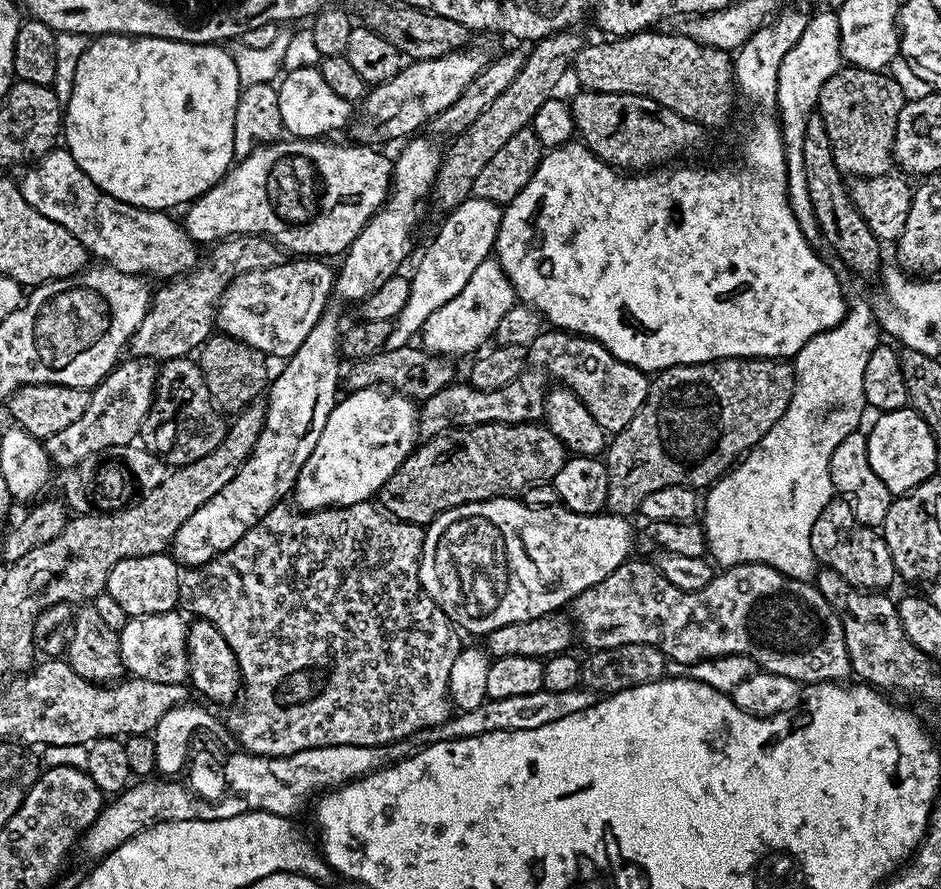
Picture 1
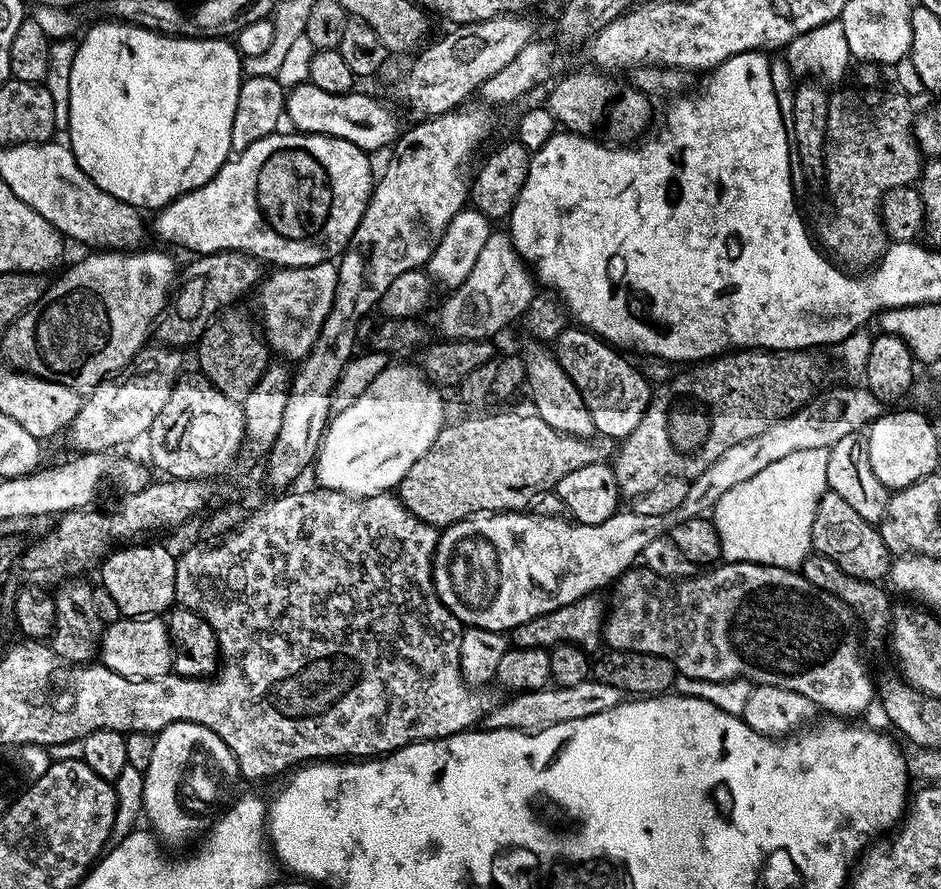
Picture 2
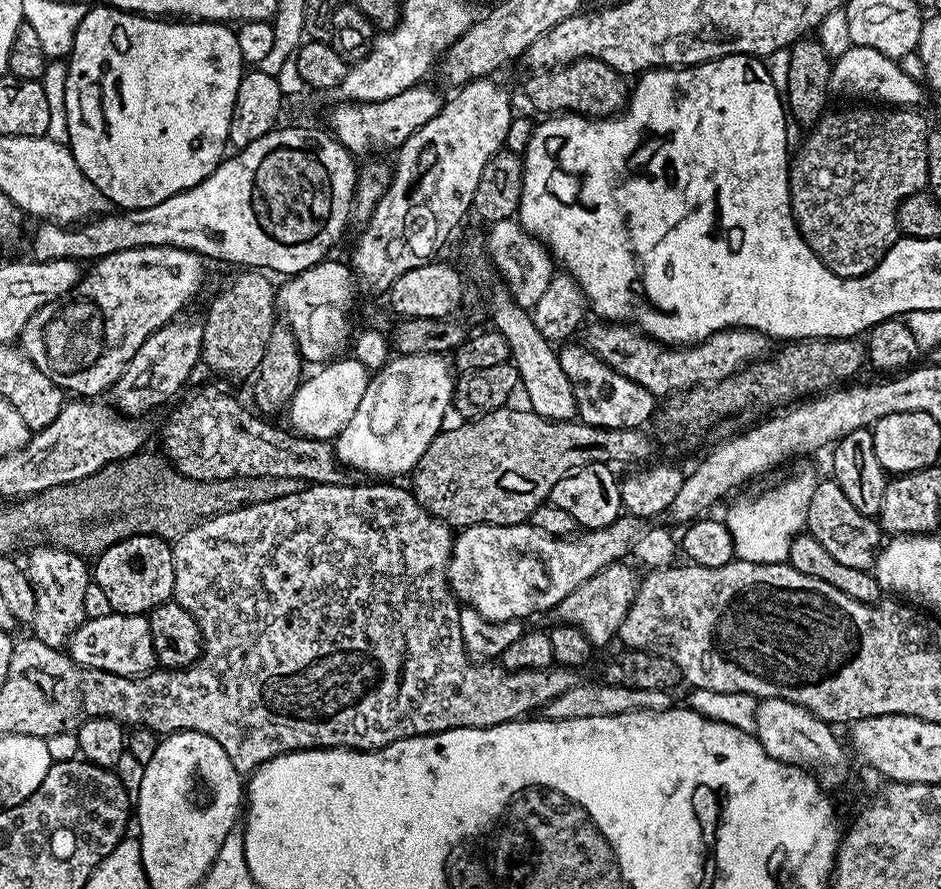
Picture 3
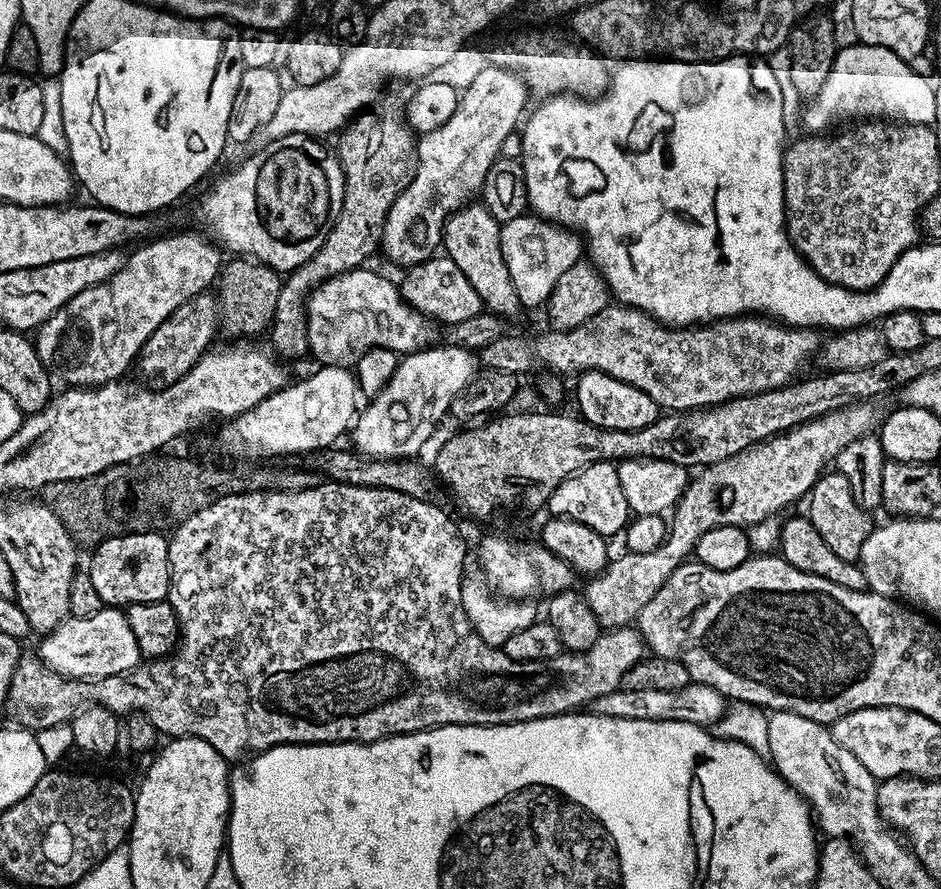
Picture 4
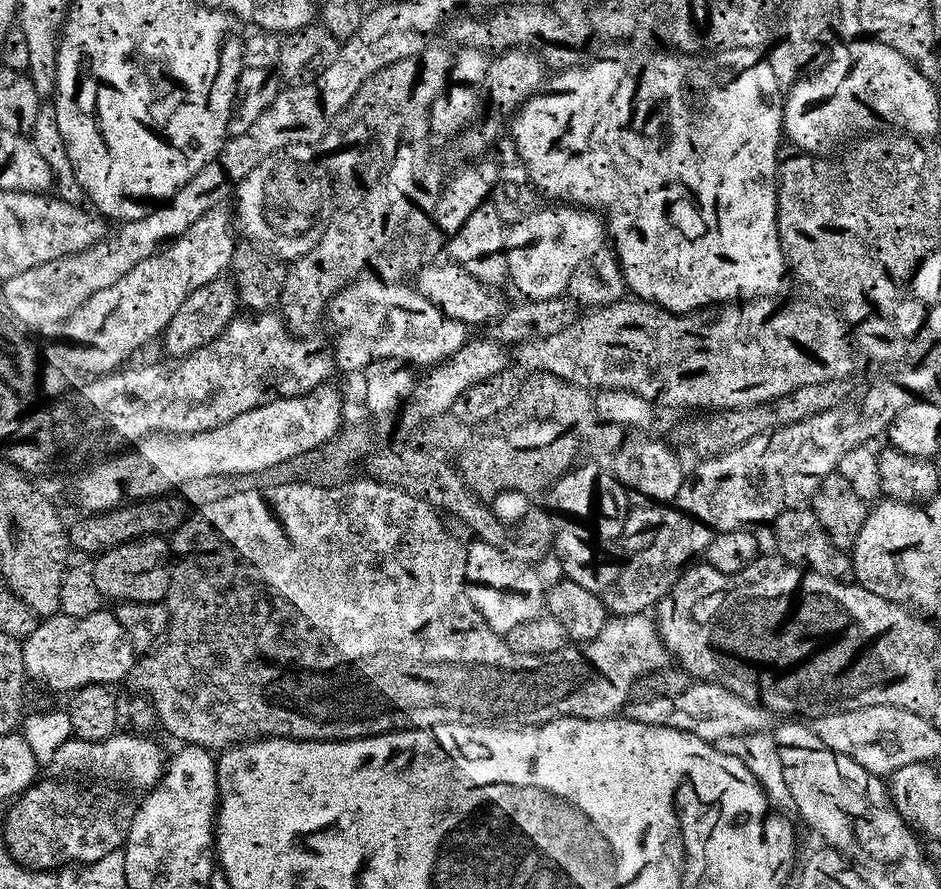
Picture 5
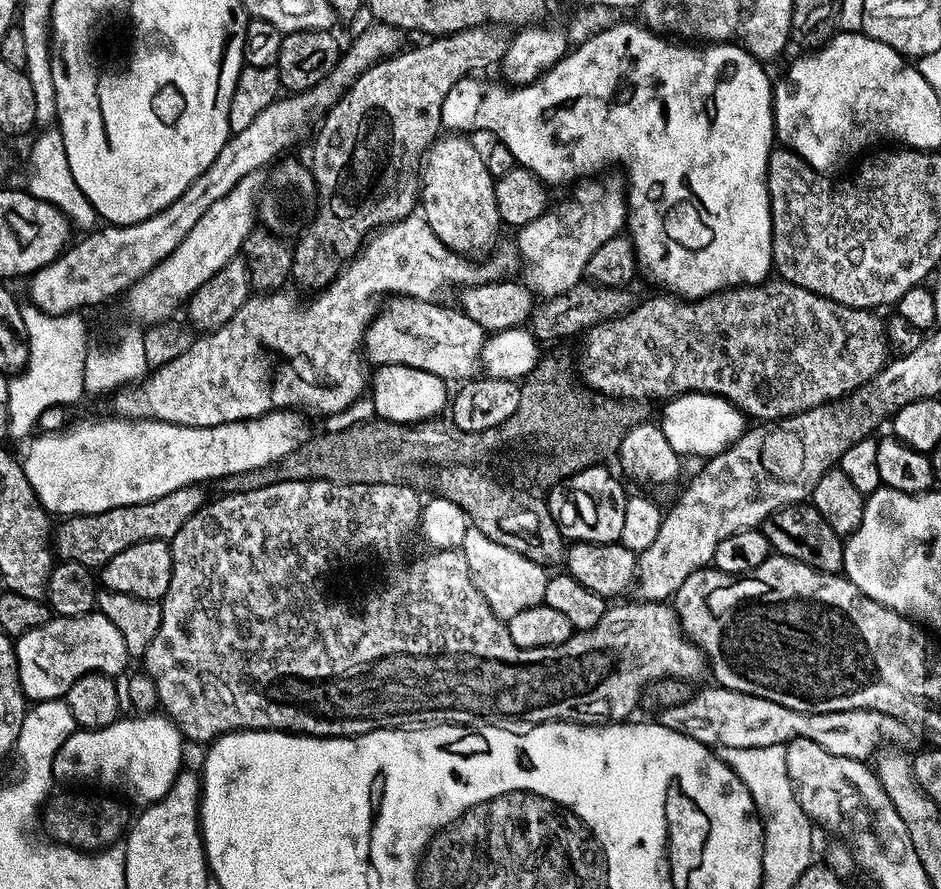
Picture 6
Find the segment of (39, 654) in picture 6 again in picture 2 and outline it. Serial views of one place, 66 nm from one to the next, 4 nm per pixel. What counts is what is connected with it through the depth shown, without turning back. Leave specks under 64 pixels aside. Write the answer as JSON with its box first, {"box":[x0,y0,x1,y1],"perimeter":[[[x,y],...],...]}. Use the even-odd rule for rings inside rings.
{"box":[98,616,173,680],"perimeter":[[[160,616],[115,620],[103,629],[98,640],[99,663],[131,680],[159,680],[161,676],[169,675],[173,671],[172,654],[168,626]]]}

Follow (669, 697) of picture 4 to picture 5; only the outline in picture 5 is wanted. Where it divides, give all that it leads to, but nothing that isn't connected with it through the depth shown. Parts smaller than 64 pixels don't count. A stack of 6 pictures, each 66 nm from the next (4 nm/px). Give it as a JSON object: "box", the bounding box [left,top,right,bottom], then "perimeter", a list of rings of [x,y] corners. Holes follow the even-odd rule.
{"box":[622,682,769,742],"perimeter":[[[694,682],[682,694],[670,698],[632,698],[622,709],[623,719],[642,722],[646,726],[662,726],[694,734],[709,742],[719,742],[731,736],[751,732],[768,732],[769,709],[763,704],[751,704],[746,698],[726,690],[721,684]]]}

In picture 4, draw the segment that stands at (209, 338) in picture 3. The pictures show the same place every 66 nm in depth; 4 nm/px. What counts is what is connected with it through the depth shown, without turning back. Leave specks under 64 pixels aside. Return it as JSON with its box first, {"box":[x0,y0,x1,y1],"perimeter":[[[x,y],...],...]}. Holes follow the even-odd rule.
{"box":[218,258,282,338],"perimeter":[[[232,258],[221,267],[218,277],[219,327],[228,336],[256,338],[259,332],[267,333],[272,327],[274,310],[278,310],[278,294],[282,283],[281,273],[269,264],[251,258]]]}

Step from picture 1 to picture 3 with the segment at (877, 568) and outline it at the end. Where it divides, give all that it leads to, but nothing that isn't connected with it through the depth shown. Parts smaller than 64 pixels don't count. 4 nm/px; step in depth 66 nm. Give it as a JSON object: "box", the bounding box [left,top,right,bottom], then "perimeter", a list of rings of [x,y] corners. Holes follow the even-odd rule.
{"box":[806,478,882,571],"perimeter":[[[831,478],[821,479],[810,498],[806,532],[817,539],[835,561],[860,571],[869,571],[875,565],[876,554],[882,547],[879,523],[873,517],[862,514],[862,510],[856,509],[850,503],[850,498],[846,498],[842,486],[838,486],[838,482]]]}

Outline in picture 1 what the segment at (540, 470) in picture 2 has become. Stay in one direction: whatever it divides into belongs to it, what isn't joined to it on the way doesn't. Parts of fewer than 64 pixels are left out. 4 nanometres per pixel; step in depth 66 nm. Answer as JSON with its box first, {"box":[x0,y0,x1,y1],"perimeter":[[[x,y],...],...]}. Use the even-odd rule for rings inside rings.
{"box":[378,422,565,526],"perimeter":[[[540,422],[455,427],[410,453],[380,487],[378,504],[396,520],[427,526],[451,508],[499,496],[516,498],[532,484],[555,481],[565,459],[564,443]]]}

